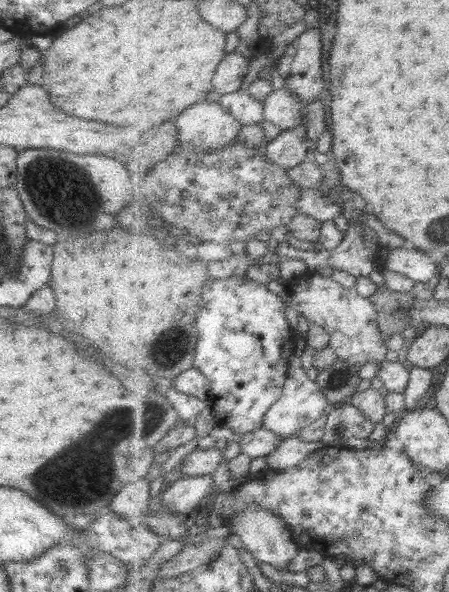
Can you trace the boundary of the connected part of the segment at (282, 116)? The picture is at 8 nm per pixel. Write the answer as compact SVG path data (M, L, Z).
M287 88L274 89L264 101L266 120L278 125L282 131L301 123L300 105L294 93Z

